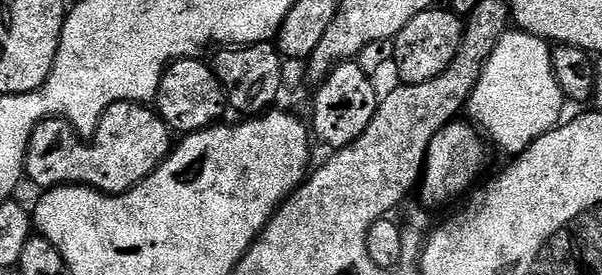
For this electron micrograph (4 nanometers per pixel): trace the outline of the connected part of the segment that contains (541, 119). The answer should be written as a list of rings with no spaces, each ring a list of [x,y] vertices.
[[[513,27],[503,35],[503,39],[499,39],[491,59],[487,59],[487,67],[483,67],[483,75],[479,75],[479,83],[475,83],[475,91],[469,100],[467,117],[469,113],[468,120],[490,142],[493,140],[503,152],[509,153],[508,155],[516,155],[522,153],[527,147],[531,147],[535,139],[558,128],[562,124],[561,112],[565,108],[567,108],[566,99],[561,94],[561,88],[555,79],[553,49],[550,42],[533,33],[526,33],[524,29]]]

